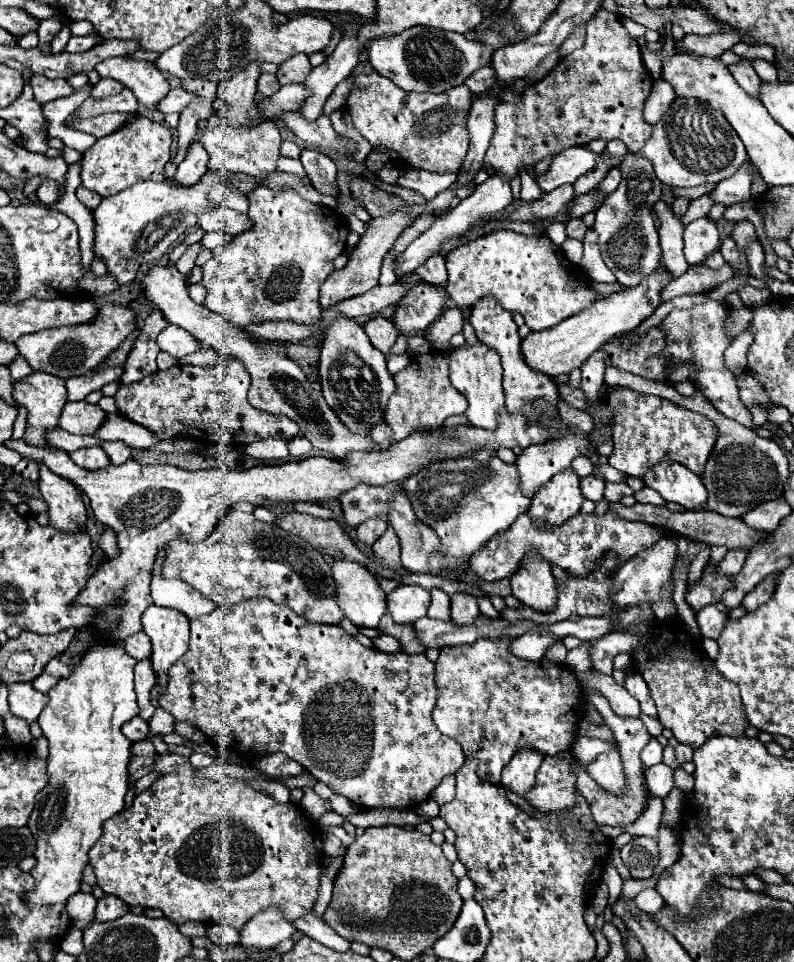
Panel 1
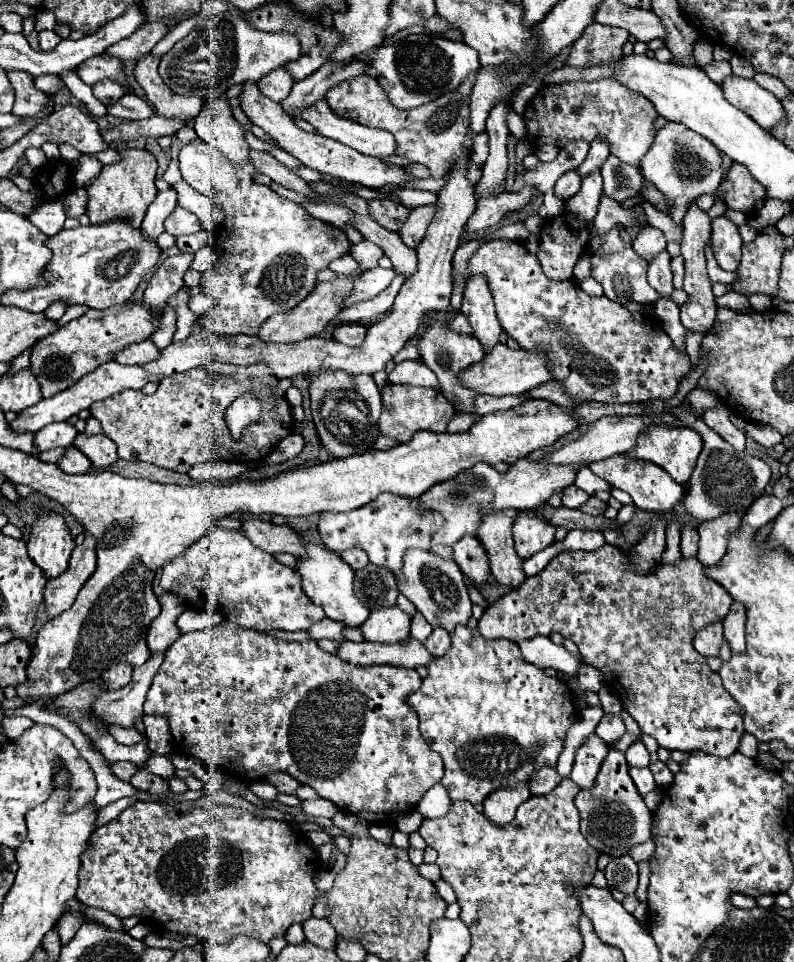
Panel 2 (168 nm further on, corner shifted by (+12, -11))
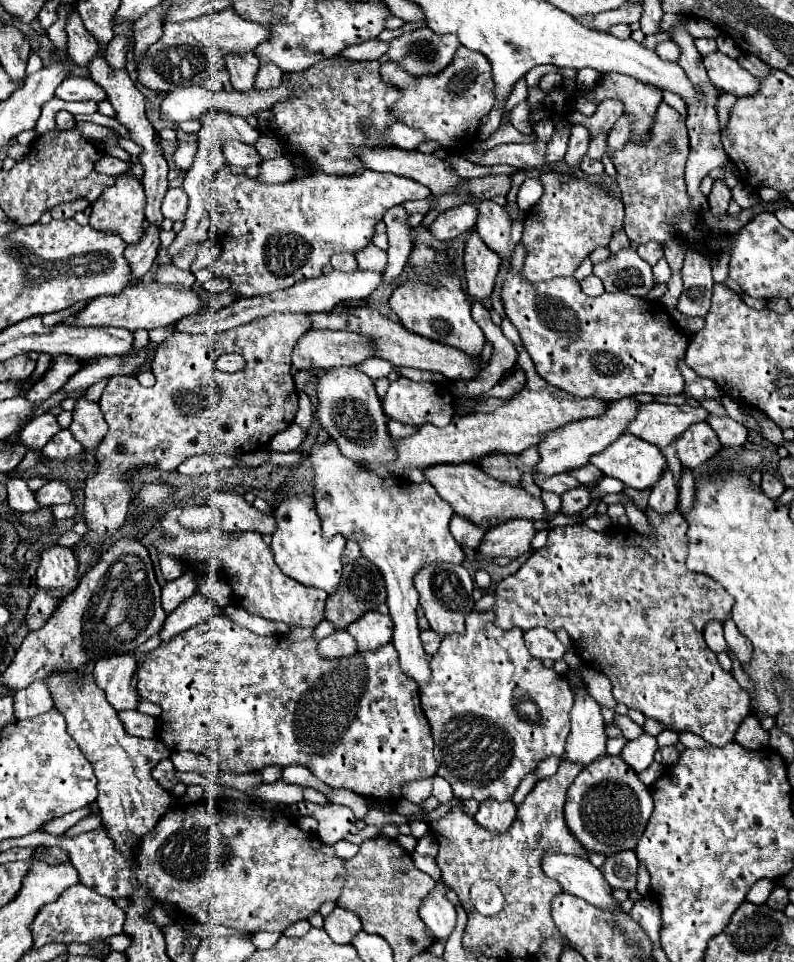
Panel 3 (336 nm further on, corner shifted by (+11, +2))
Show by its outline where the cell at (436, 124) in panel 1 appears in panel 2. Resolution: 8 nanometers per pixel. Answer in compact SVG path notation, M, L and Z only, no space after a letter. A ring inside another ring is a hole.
M476 72L468 74L460 88L450 94L440 96L434 102L428 102L420 108L400 110L396 108L384 88L380 88L378 80L372 76L358 76L356 80L348 80L346 84L338 84L326 94L328 106L338 114L350 114L354 122L360 122L370 128L382 128L396 136L398 150L396 154L410 158L412 162L420 162L430 168L432 178L442 178L450 172L454 162L460 158L462 150L472 144L470 138L470 92L476 82Z

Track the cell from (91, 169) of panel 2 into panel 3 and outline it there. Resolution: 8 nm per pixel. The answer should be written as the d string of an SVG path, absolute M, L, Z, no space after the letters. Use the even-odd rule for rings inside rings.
M103 153L103 155L101 155L101 161L95 163L95 169L97 169L97 173L101 173L101 175L117 175L117 173L129 171L131 165L125 163L125 161L121 161L121 159L115 159L115 157Z

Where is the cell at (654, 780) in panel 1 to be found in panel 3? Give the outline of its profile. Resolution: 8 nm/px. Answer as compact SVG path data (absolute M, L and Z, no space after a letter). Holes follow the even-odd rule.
M643 733L635 741L627 741L627 745L621 751L621 759L625 759L627 765L631 765L637 773L645 771L653 763L653 755L659 749L655 737Z

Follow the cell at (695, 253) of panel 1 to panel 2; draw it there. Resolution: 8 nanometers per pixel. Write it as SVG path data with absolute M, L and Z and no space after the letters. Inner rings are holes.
M682 256L672 260L672 274L674 274L672 284L674 284L676 290L680 290L682 288L682 280L684 280L684 258Z

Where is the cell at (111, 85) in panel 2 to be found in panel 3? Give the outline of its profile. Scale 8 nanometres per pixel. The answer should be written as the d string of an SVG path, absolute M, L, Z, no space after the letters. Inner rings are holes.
M115 35L105 49L105 61L113 69L125 69L125 63L127 63L125 55L127 55L127 37Z

